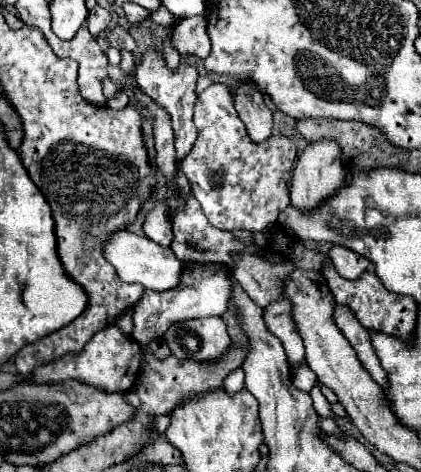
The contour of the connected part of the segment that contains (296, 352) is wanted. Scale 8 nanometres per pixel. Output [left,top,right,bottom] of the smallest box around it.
[264,298,304,366]

